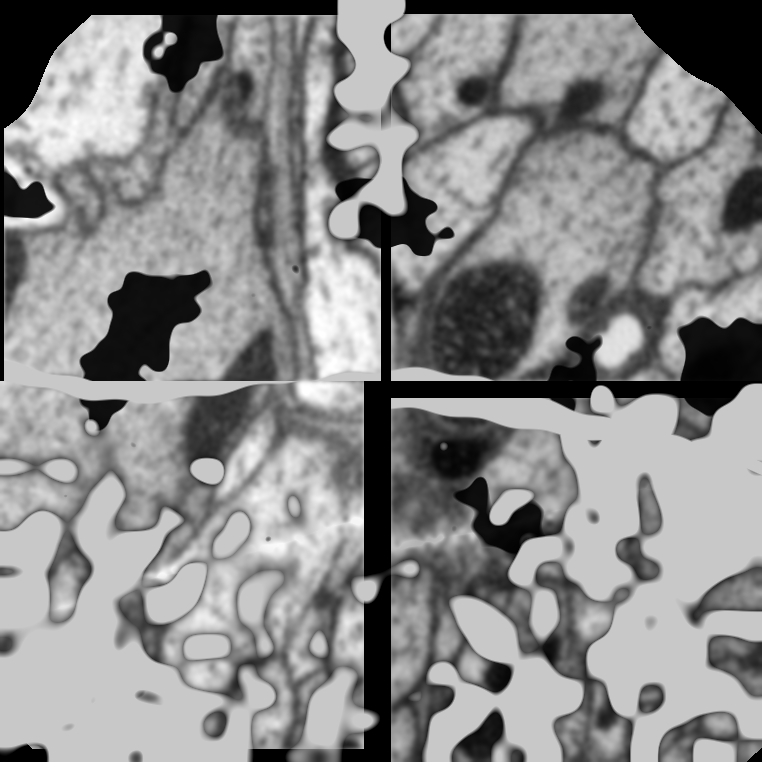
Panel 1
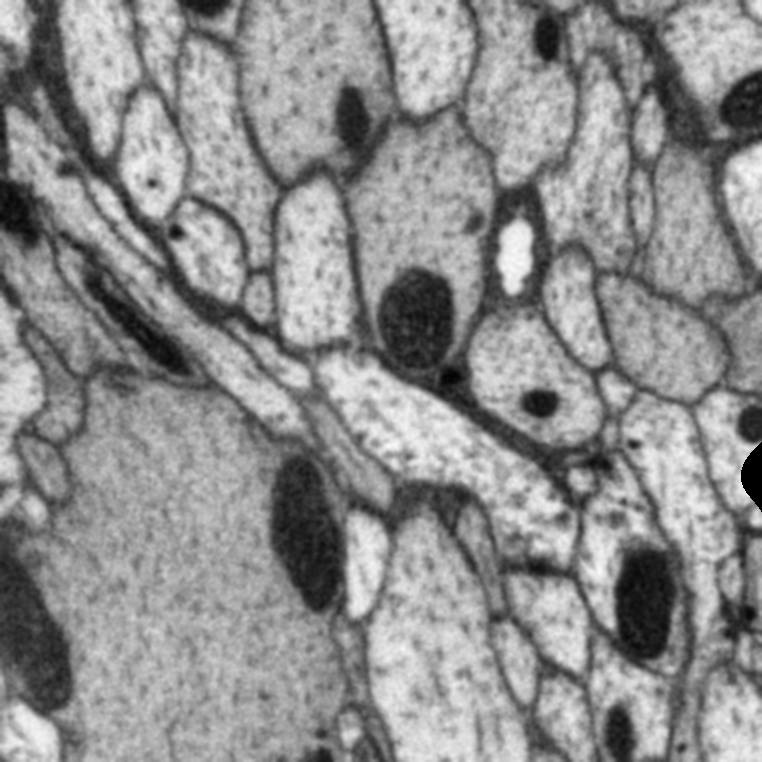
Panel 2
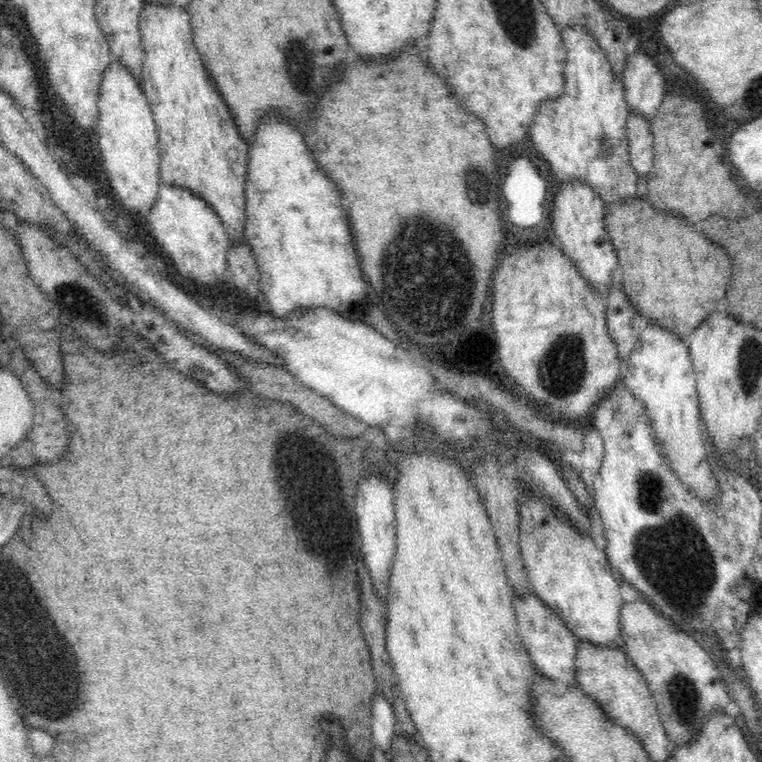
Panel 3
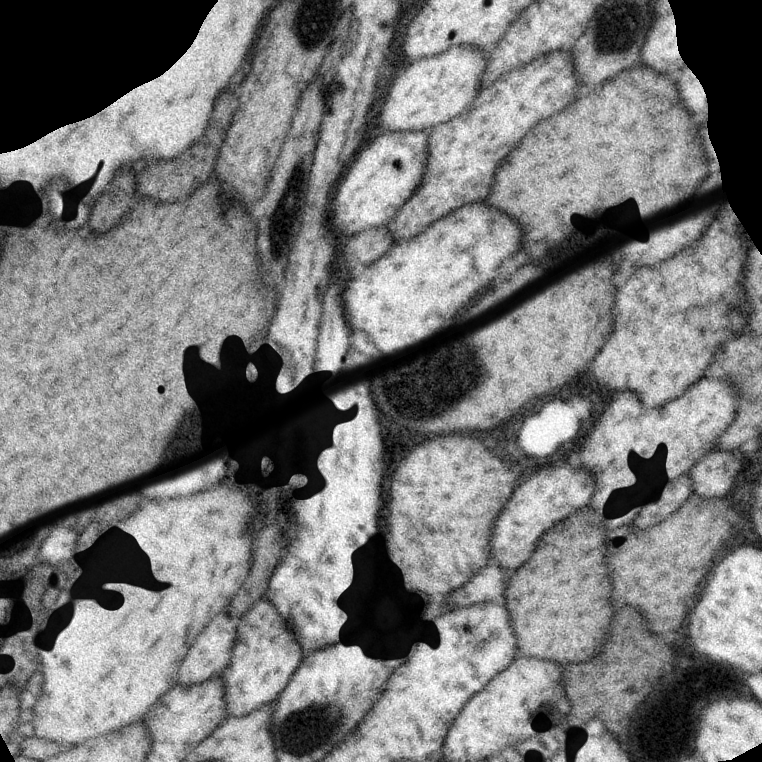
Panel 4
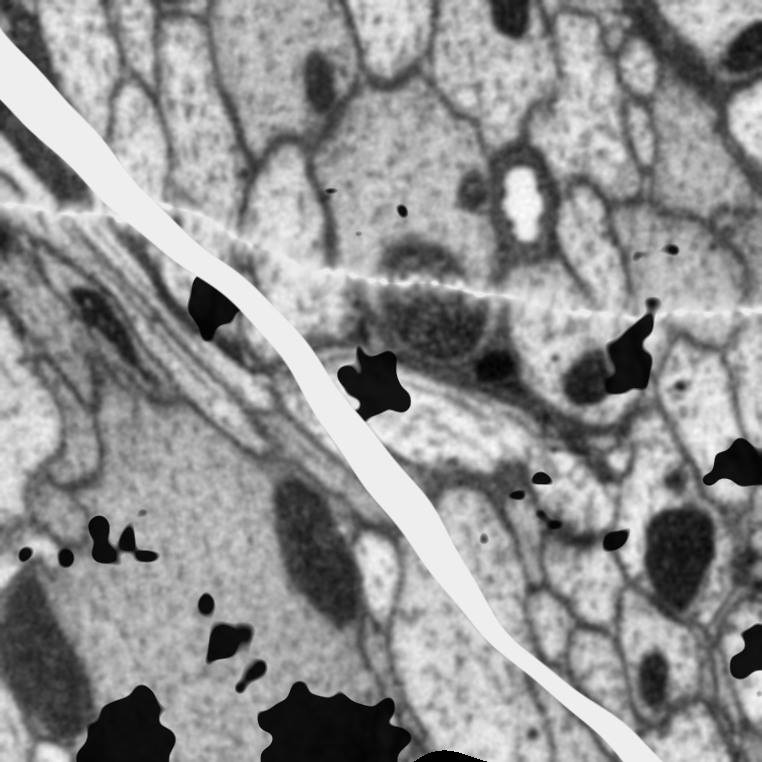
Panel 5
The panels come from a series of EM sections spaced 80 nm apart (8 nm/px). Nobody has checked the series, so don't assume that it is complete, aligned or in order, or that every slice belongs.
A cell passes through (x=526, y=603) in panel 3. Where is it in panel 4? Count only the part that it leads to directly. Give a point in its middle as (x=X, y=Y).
(x=211, y=653)

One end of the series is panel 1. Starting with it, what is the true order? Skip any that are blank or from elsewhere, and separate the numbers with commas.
1, 3, 5, 2, 4

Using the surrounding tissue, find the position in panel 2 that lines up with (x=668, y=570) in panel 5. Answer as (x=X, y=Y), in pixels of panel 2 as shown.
(x=635, y=599)

